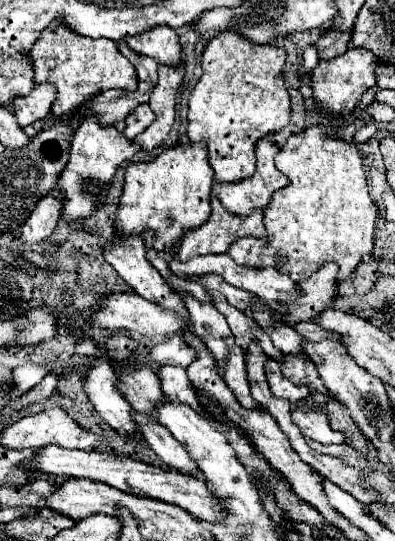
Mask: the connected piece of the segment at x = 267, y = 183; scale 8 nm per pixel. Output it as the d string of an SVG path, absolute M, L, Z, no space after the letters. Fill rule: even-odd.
M263 137L259 143L257 143L257 171L253 177L249 179L243 179L239 183L233 183L233 185L215 185L213 187L213 193L219 197L221 205L231 211L233 215L251 215L253 211L265 211L267 205L269 205L269 199L273 197L275 191L279 191L281 187L287 187L289 185L289 179L279 173L275 169L275 155L277 155L279 147L273 143L271 137Z

